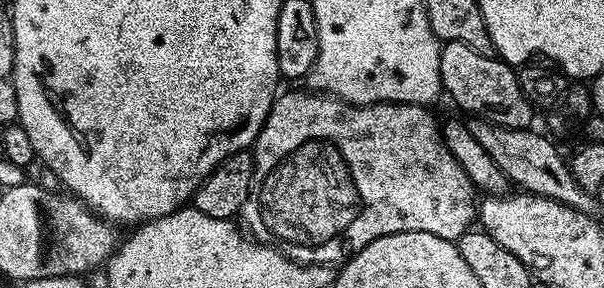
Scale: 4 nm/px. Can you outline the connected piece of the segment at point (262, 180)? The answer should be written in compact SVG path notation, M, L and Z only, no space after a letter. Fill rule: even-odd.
M298 90L295 94L282 92L275 97L270 115L266 117L262 131L258 133L258 140L252 147L254 175L240 218L243 223L254 222L254 226L258 226L258 222L262 222L262 226L266 226L266 234L262 234L262 244L269 244L283 254L285 250L290 250L290 246L286 246L286 238L298 238L298 250L302 250L302 246L306 246L302 238L310 234L310 238L314 238L318 246L314 246L313 253L304 254L301 259L303 263L342 264L361 252L365 246L372 244L372 240L380 240L380 236L392 236L396 232L432 232L432 236L440 236L444 240L457 243L471 229L476 218L475 189L464 168L456 164L456 160L440 141L421 105L408 102L373 102L371 106L355 106L353 102L343 102L341 98L303 90ZM318 150L326 153L331 150L346 150L356 189L364 195L368 207L367 210L362 210L362 218L358 218L358 222L354 222L354 226L350 226L350 230L346 230L342 238L334 238L334 242L318 238L318 214L314 214L312 181L314 161L320 160L321 156Z

